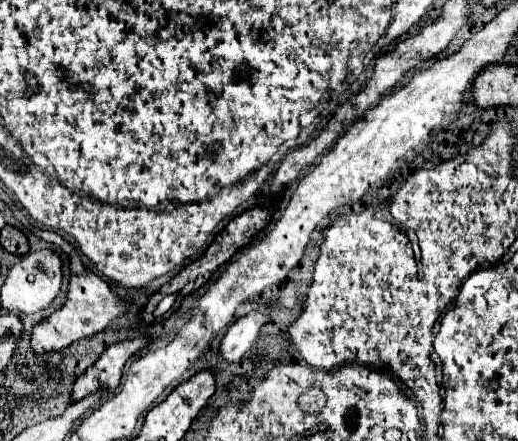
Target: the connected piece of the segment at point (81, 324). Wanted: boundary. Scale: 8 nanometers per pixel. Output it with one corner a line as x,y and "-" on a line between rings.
29,227
29,231
33,235
37,235
39,239
57,245
67,257
69,257
69,287
67,287
67,299
61,305
59,311
51,313
47,319
43,319
41,323
37,323
31,331
31,347
33,351
39,353
49,353
49,351
61,351
67,345
71,345
77,339
95,335
99,331
103,331
113,319
117,319
119,315
123,315
129,305
123,303
107,285
107,281
103,281
99,275
95,275
93,271
85,269
83,263
79,261
79,255
75,251
75,247
71,243
67,243
63,237
59,237
55,231
49,229
35,229

